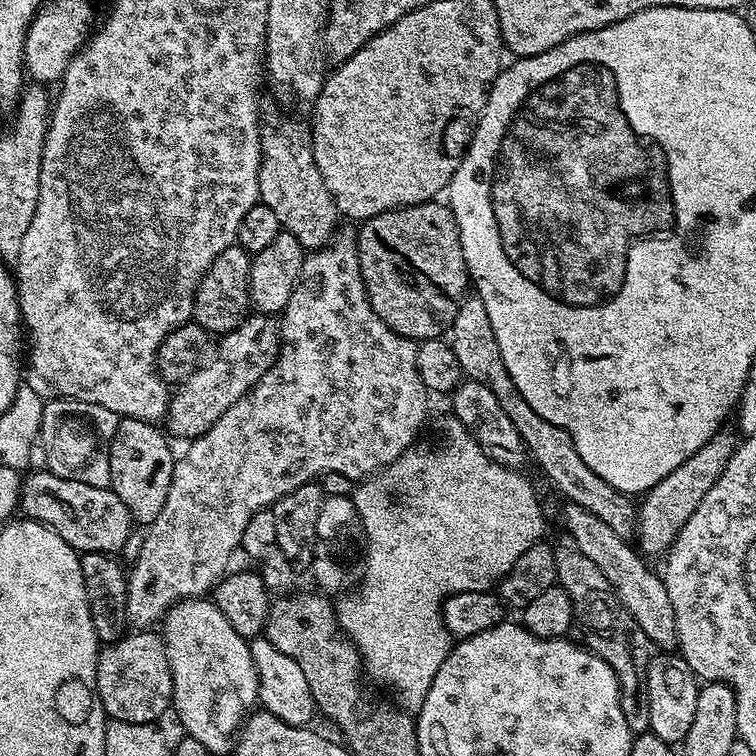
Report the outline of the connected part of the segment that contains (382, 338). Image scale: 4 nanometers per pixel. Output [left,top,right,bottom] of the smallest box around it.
[124,231,430,626]

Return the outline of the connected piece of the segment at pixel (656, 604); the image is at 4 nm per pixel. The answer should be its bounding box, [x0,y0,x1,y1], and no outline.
[563,502,677,649]

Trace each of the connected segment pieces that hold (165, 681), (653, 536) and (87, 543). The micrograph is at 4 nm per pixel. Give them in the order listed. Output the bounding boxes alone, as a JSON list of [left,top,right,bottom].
[[96,630,172,724],[635,430,738,558],[18,470,134,554]]

